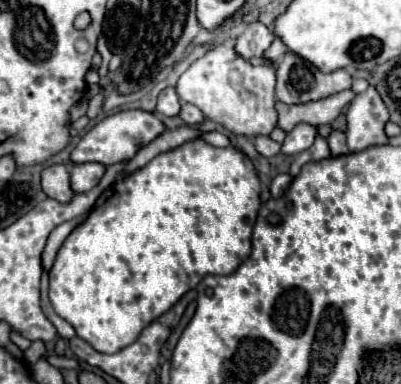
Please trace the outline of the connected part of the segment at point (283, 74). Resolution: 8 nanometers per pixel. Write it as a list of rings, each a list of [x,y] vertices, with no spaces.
[[[286,52],[276,70],[276,96],[286,104],[320,100],[350,86],[352,78],[346,70],[324,74],[294,52]]]

